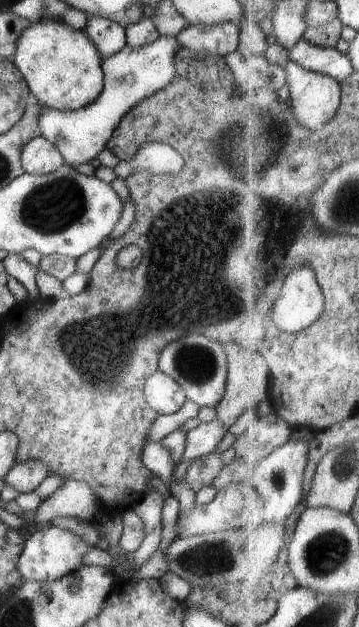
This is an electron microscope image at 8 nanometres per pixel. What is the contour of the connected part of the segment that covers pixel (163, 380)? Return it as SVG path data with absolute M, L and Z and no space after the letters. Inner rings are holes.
M156 371L144 383L144 400L159 416L175 413L186 400L183 390L168 375Z

